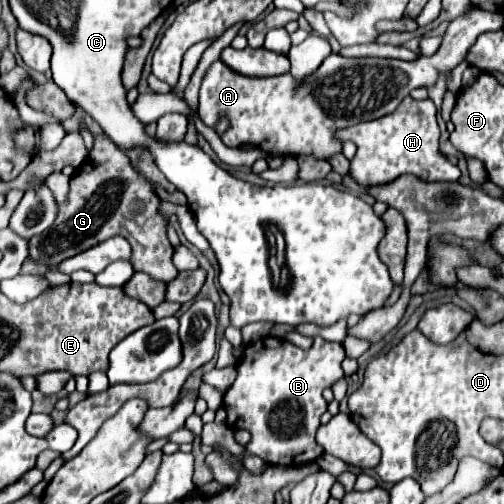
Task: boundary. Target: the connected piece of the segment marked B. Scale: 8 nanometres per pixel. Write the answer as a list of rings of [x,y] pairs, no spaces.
[[[320,336],[314,338],[314,344],[310,350],[302,350],[282,338],[262,338],[258,342],[252,342],[246,346],[244,356],[238,360],[236,370],[238,376],[234,384],[224,394],[224,410],[226,410],[226,426],[232,430],[244,428],[250,432],[250,442],[246,444],[246,456],[260,456],[266,464],[272,466],[292,466],[292,464],[304,464],[314,462],[324,454],[324,448],[316,444],[314,436],[320,426],[320,416],[326,412],[326,400],[322,396],[324,388],[338,382],[342,372],[342,360],[344,360],[344,348],[342,344],[328,342]]]

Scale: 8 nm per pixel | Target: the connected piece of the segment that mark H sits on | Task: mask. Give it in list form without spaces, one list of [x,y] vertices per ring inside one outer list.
[[[408,96],[402,100],[396,112],[378,120],[340,128],[336,132],[336,138],[340,142],[352,140],[358,148],[356,156],[352,158],[352,180],[356,180],[360,186],[384,184],[402,174],[416,174],[430,182],[460,178],[458,166],[450,164],[446,158],[440,156],[438,150],[440,130],[436,124],[436,106],[432,104],[430,98],[418,102]]]

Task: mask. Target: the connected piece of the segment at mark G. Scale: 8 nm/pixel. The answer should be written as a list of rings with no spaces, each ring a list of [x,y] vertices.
[[[96,136],[88,160],[70,180],[68,200],[58,206],[54,224],[44,234],[28,240],[28,256],[38,264],[54,266],[112,236],[124,236],[132,246],[130,262],[134,270],[146,272],[162,282],[172,282],[178,270],[172,264],[174,248],[168,242],[166,222],[158,214],[158,204],[160,198],[154,194],[154,188],[132,168],[126,154],[122,154],[108,136]]]

